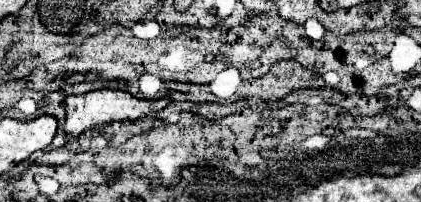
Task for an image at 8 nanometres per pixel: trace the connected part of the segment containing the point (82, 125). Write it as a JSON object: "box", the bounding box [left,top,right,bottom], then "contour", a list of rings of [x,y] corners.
{"box":[63,90,171,138],"contour":[[[97,90],[97,92],[87,92],[87,94],[81,94],[81,96],[67,96],[67,100],[65,100],[67,116],[65,116],[63,130],[69,138],[77,138],[83,132],[87,132],[91,128],[97,128],[97,126],[103,126],[103,124],[137,120],[141,116],[161,112],[169,102],[171,102],[169,98],[141,100],[141,98],[135,98],[135,96],[131,96],[129,92],[123,92],[123,90]]]}

